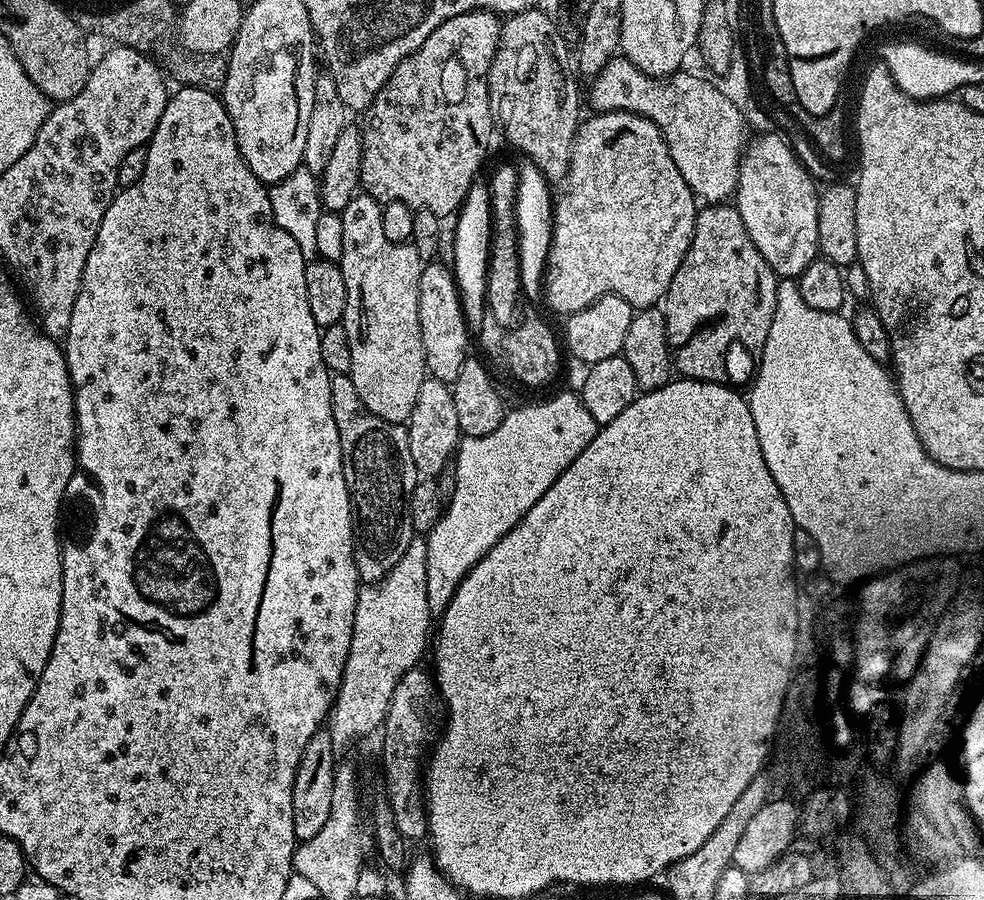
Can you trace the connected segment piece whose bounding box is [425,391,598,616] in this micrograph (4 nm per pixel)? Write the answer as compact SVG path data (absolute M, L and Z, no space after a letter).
M575 391L560 392L549 400L537 404L524 404L521 408L505 411L498 430L481 436L464 436L456 449L454 463L457 481L454 482L454 496L440 515L440 520L425 535L426 546L426 592L427 602L434 616L446 610L454 590L466 578L466 574L482 557L497 544L507 532L554 486L554 482L590 446L595 438L598 425L590 418L590 410L580 401Z

